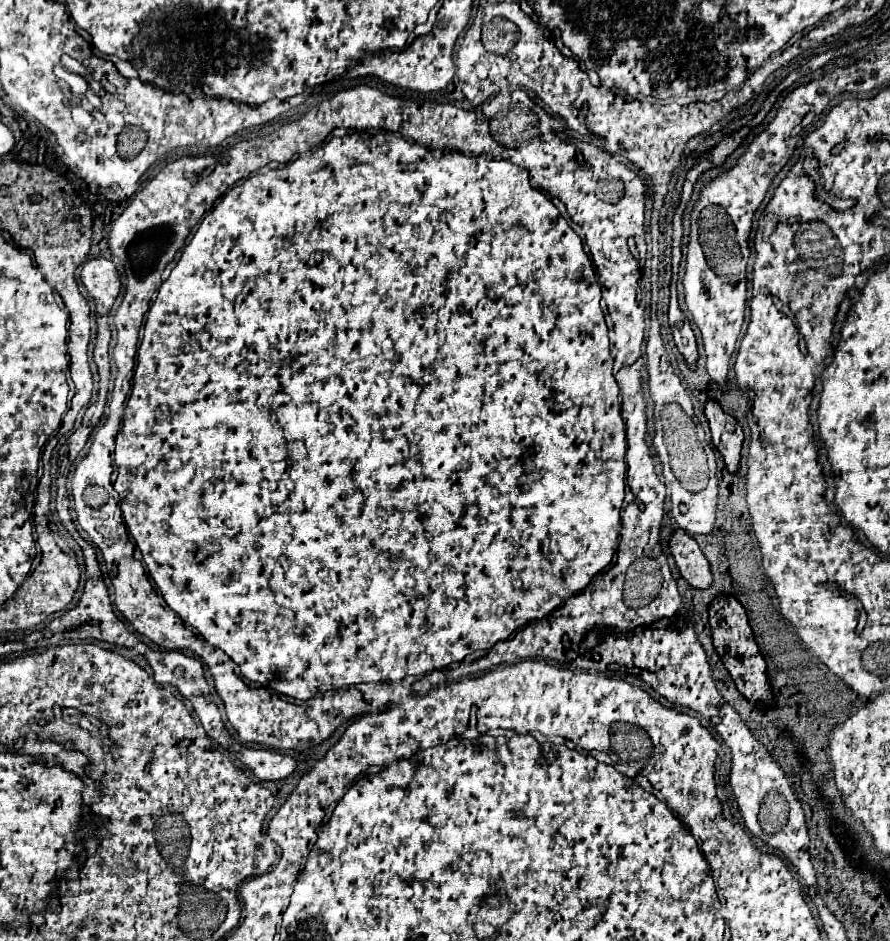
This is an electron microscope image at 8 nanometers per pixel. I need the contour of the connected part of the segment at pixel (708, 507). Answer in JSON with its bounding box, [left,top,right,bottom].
[652,431,717,535]

